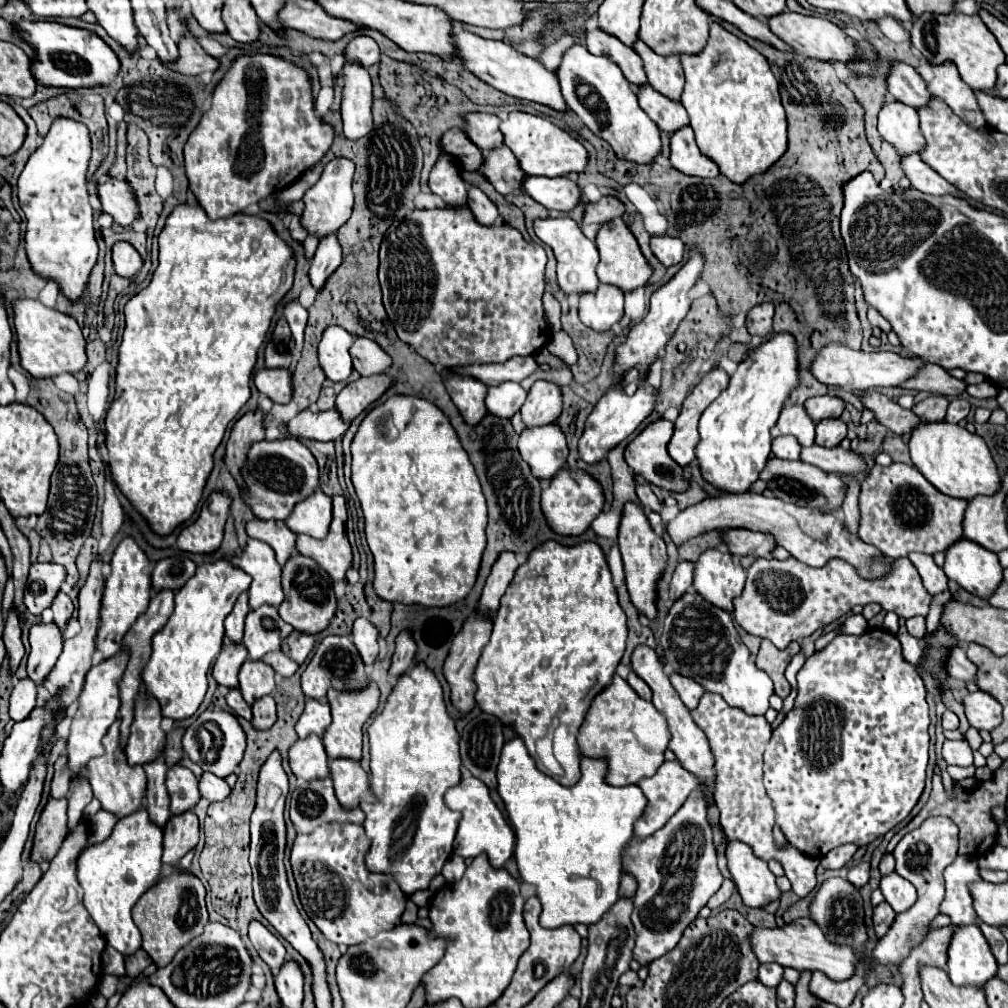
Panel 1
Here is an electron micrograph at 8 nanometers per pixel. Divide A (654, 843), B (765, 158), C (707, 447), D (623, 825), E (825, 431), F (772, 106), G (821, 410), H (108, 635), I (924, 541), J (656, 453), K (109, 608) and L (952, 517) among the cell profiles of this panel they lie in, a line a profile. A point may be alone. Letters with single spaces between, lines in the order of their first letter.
A
B F
C
D
E
G
H K
I L
J

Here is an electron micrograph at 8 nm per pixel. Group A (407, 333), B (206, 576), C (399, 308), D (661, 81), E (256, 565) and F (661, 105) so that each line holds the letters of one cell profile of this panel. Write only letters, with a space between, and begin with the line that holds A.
A C
B
D
E
F

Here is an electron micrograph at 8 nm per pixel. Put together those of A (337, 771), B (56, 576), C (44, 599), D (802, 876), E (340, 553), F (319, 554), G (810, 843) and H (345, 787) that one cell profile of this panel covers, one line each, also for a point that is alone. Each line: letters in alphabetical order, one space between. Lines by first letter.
A H
B C
D
E F
G

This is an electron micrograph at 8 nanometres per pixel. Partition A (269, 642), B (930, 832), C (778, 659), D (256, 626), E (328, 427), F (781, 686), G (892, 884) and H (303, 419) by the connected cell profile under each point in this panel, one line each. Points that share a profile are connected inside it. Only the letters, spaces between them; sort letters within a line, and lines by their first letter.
A D
B
C F
E H
G

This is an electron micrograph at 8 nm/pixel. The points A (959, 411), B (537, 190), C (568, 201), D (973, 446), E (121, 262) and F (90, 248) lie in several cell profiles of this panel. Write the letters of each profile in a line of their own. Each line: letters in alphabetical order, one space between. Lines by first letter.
A
B C
D
E
F

